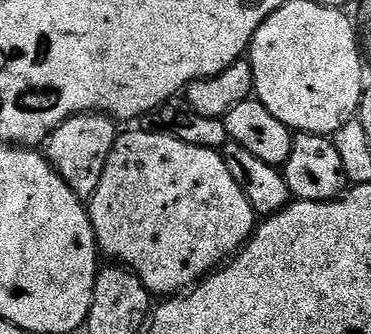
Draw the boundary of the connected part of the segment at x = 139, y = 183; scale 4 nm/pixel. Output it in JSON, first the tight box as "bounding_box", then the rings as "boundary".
{"bounding_box":[88,131,256,299],"boundary":[[[150,131],[154,133],[126,133],[124,132],[117,138],[115,145],[112,147],[111,154],[108,155],[107,166],[104,167],[104,173],[100,178],[100,185],[96,187],[95,193],[88,200],[88,212],[90,222],[94,228],[94,238],[98,241],[99,250],[106,253],[111,262],[125,265],[144,283],[144,287],[151,295],[157,295],[165,299],[171,295],[181,294],[198,284],[204,277],[210,276],[215,269],[223,263],[230,260],[235,253],[241,250],[242,246],[249,241],[256,228],[256,214],[252,203],[244,199],[244,191],[240,191],[236,179],[228,172],[228,167],[224,163],[221,152],[217,149],[205,149],[196,147],[192,143],[184,143],[176,139],[171,133],[165,131]]]}

